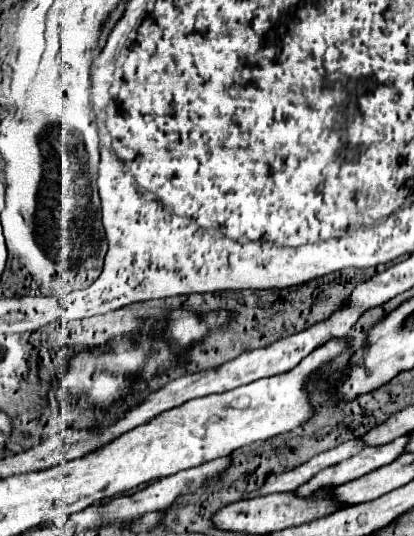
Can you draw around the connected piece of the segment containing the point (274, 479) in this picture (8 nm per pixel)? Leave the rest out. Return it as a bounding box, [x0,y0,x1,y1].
[244,440,364,498]

